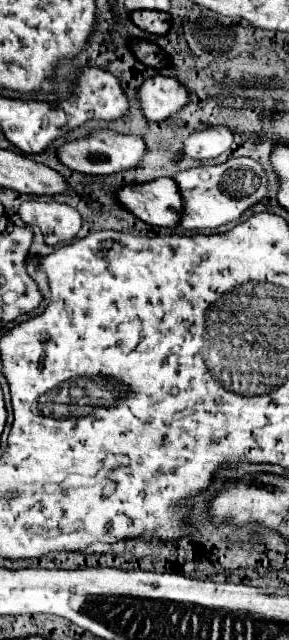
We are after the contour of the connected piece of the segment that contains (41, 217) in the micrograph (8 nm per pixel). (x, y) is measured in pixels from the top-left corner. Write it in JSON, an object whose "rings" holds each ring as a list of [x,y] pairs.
{"rings":[[[23,202],[19,206],[19,216],[29,226],[39,226],[49,246],[75,238],[81,228],[79,212],[57,202]]]}

